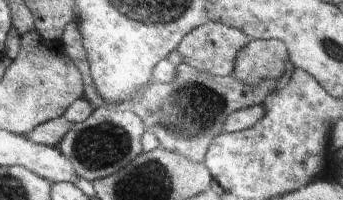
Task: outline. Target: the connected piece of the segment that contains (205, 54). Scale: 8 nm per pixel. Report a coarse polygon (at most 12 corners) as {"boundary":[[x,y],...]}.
{"boundary":[[209,21],[179,43],[183,64],[231,76],[250,41],[239,29]]}

